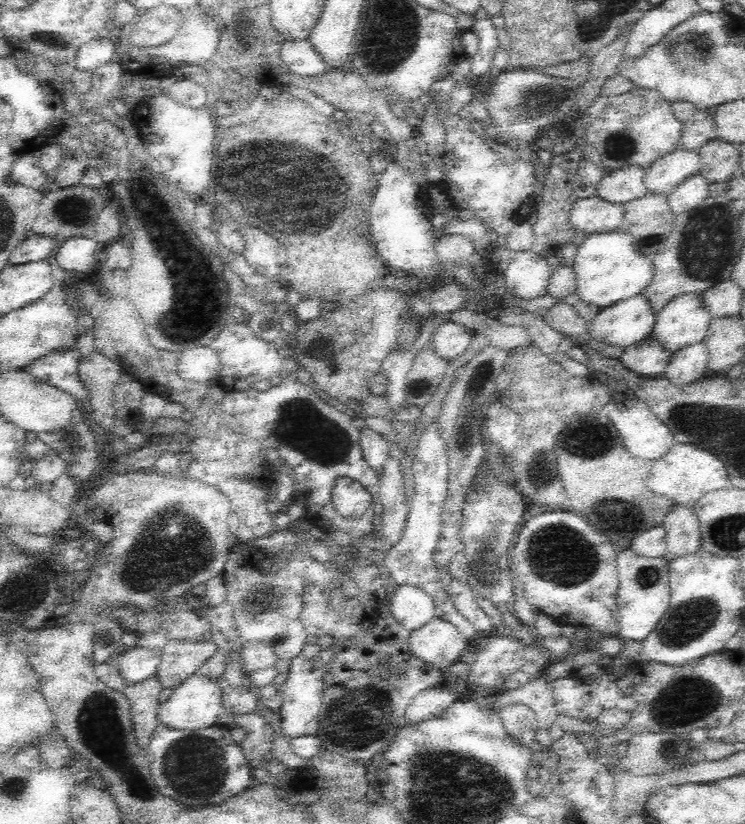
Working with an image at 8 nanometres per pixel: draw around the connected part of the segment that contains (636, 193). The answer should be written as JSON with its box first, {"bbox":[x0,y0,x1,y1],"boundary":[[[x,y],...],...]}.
{"bbox":[598,166,646,204],"boundary":[[[626,166],[616,172],[610,172],[598,184],[598,196],[614,204],[626,204],[634,198],[640,198],[646,194],[642,176],[644,168],[638,166]]]}

